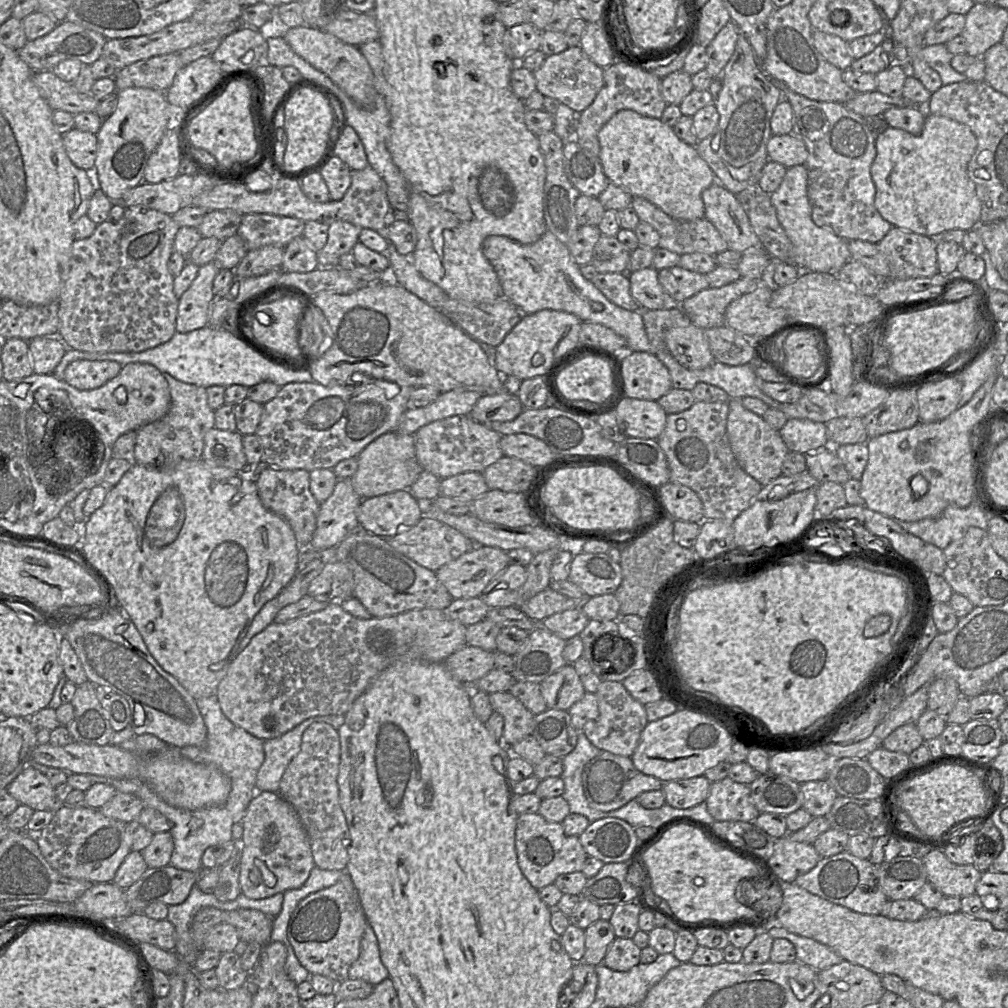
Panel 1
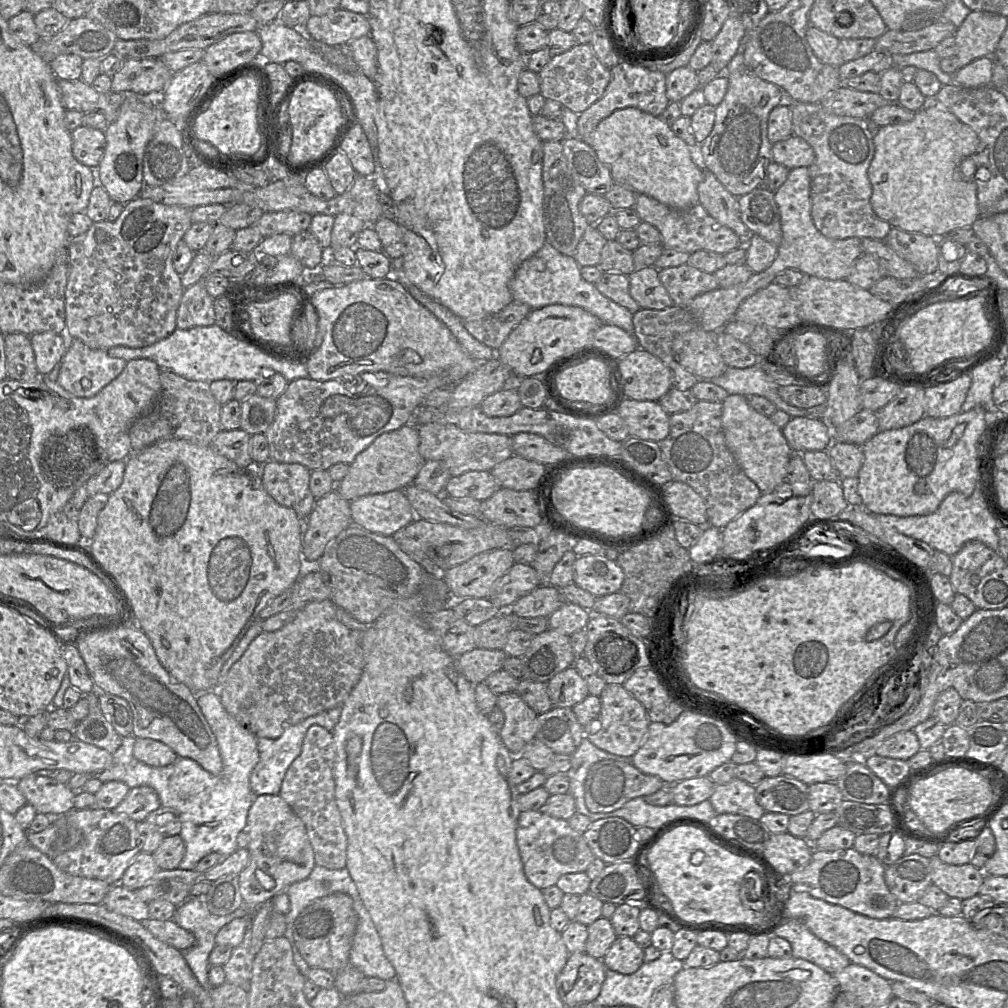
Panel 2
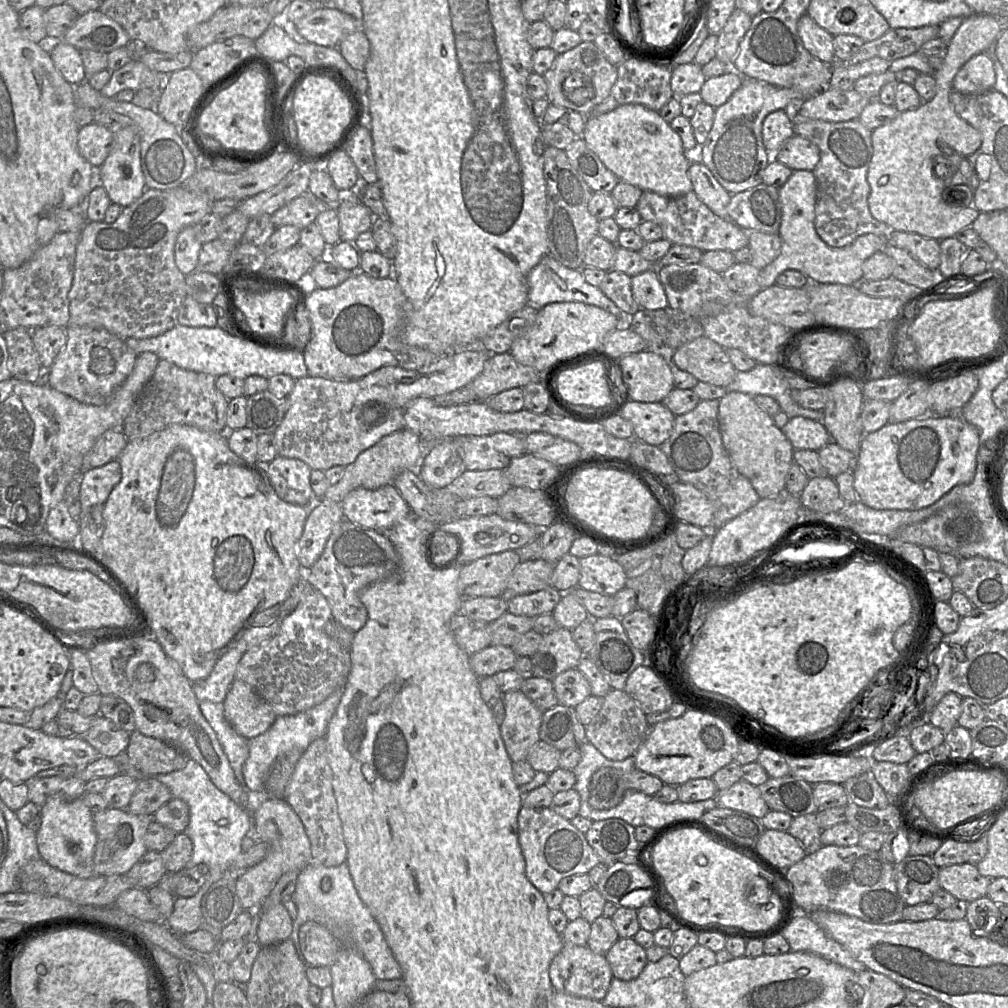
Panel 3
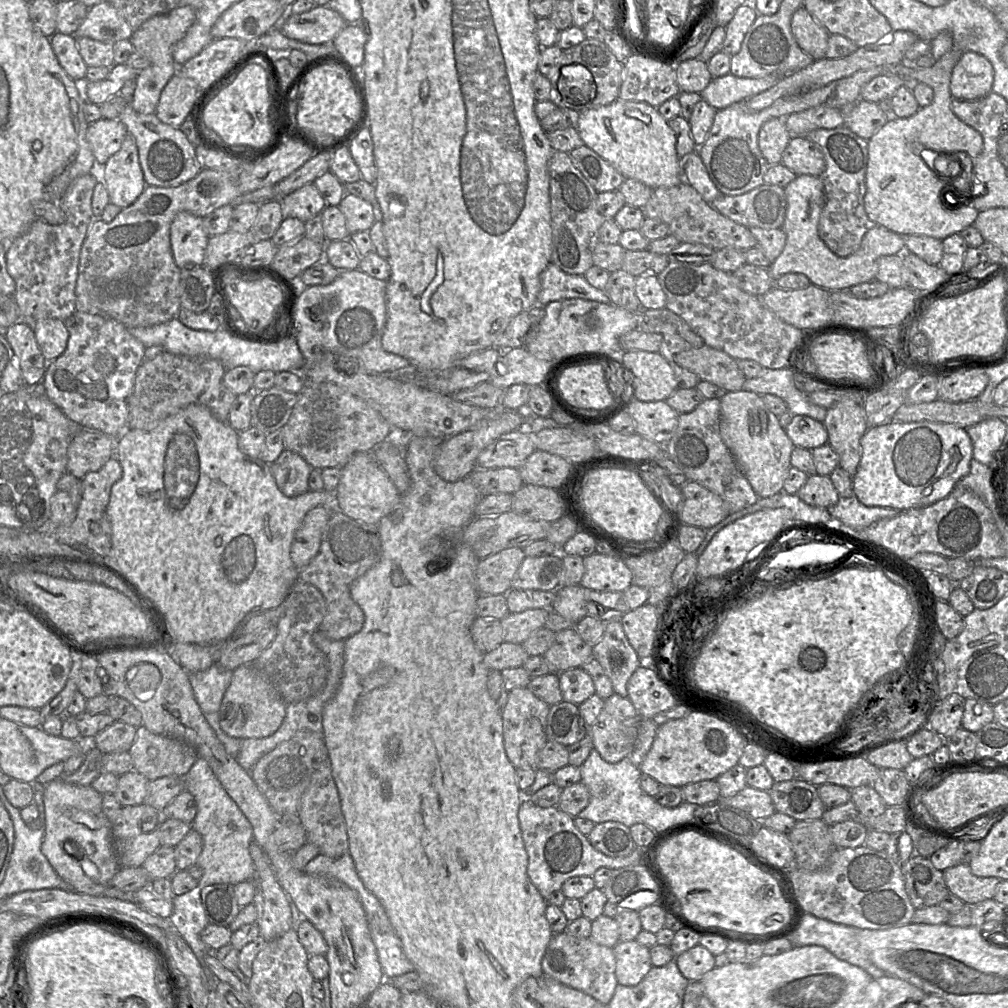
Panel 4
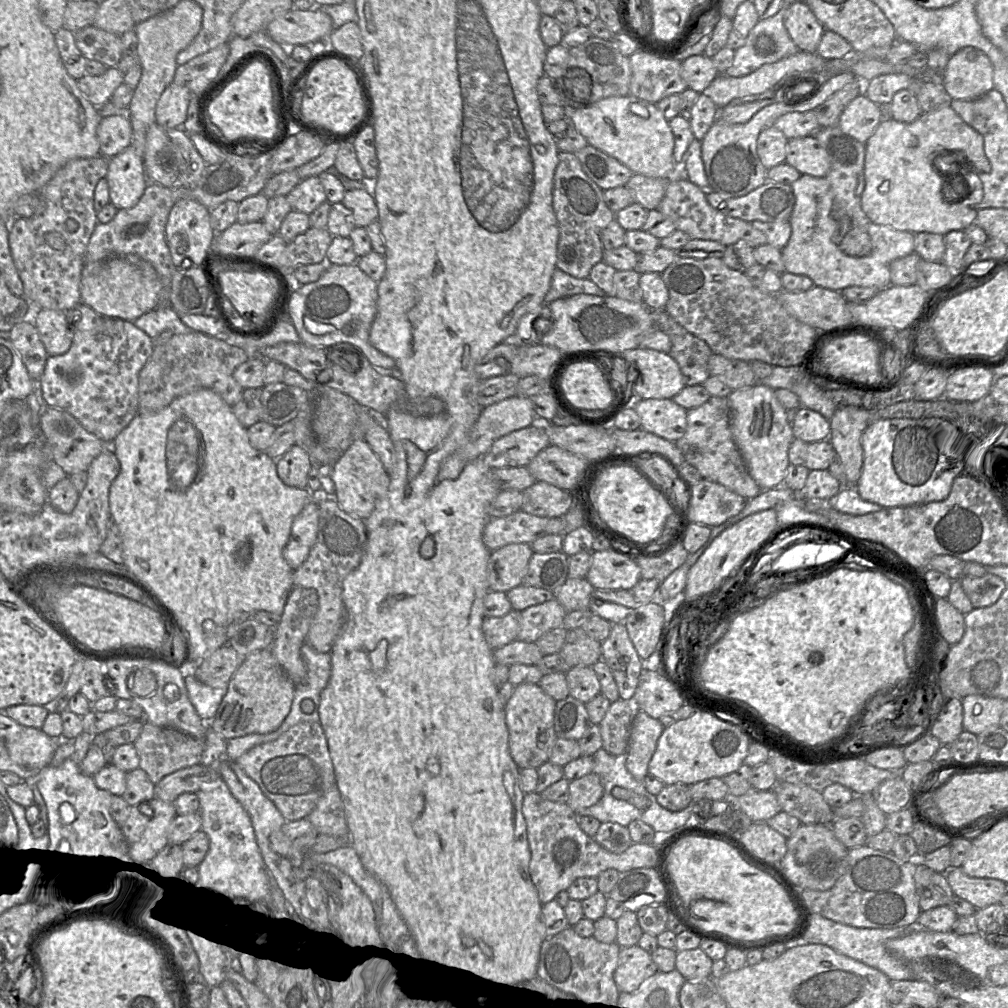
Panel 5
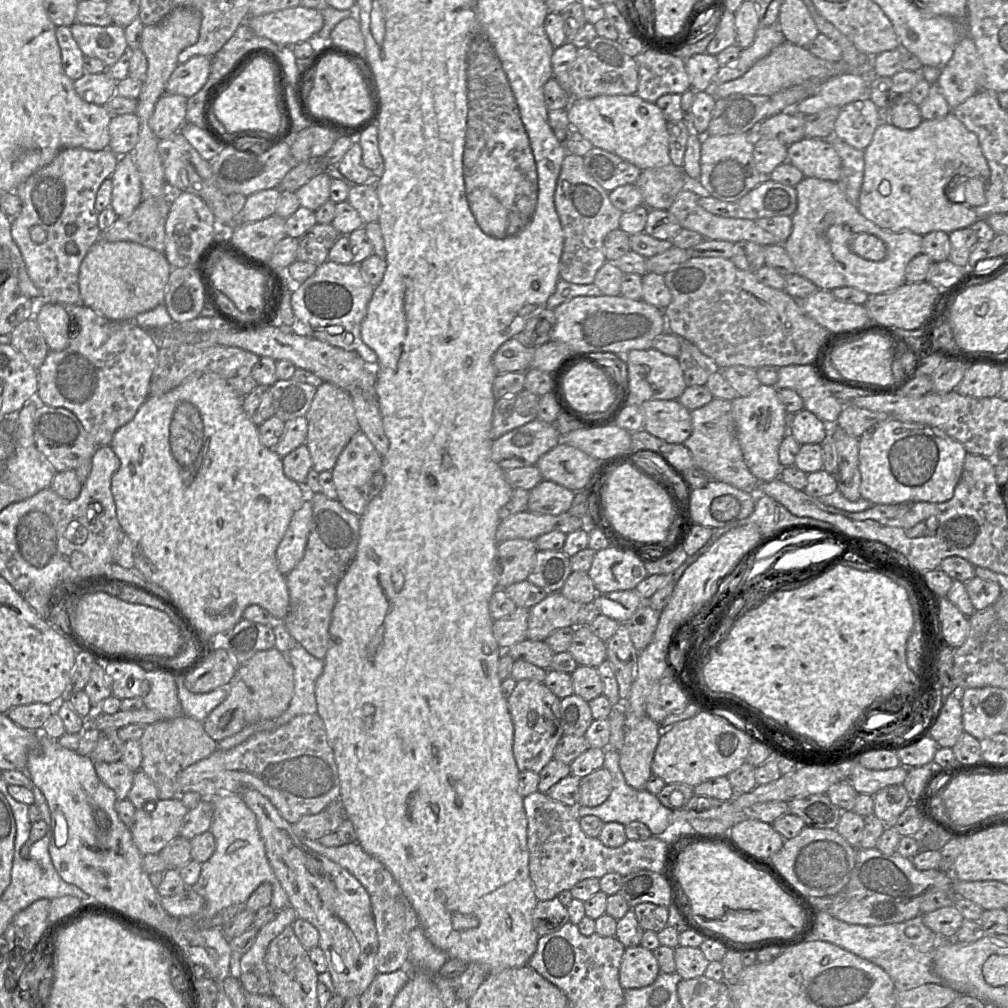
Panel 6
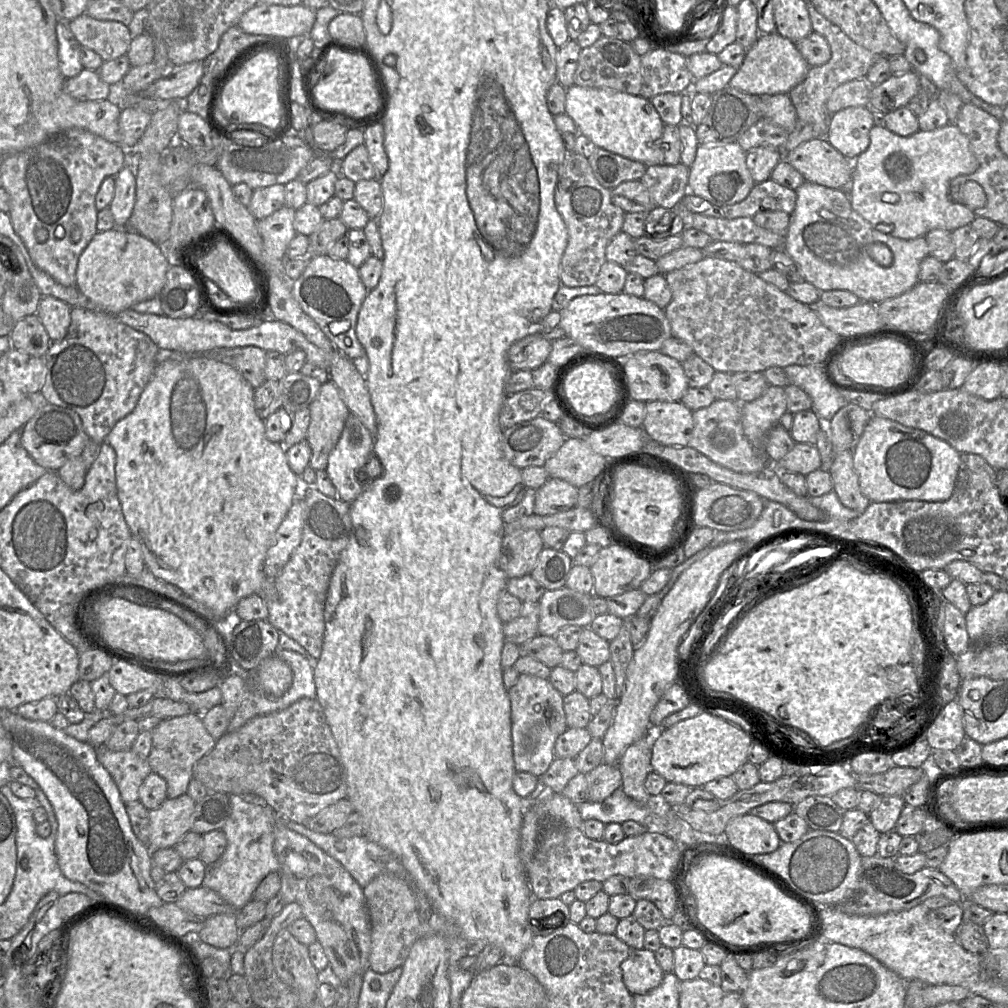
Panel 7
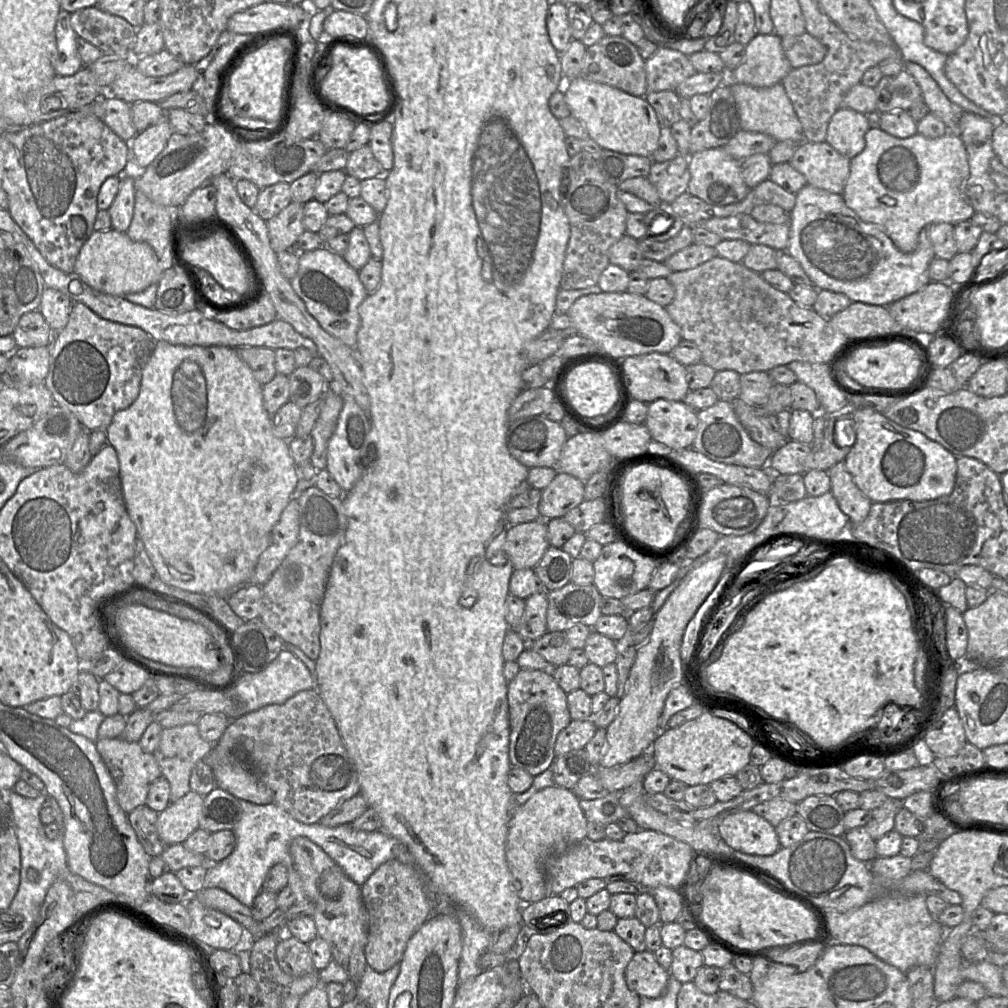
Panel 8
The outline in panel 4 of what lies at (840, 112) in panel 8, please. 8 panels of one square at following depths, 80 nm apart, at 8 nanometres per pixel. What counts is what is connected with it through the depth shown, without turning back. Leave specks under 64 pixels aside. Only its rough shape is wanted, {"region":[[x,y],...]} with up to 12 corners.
{"region":[[860,99],[844,125],[868,141],[887,121],[878,103]]}

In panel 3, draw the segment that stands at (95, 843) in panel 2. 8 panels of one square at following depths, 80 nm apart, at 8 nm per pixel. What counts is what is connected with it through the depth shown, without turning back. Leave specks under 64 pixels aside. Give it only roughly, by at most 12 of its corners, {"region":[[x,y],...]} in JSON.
{"region":[[93,814],[97,875],[125,875],[148,851],[153,815]]}

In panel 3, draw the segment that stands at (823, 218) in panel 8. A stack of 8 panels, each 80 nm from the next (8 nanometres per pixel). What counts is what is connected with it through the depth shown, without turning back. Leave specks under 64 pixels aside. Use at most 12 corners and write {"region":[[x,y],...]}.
{"region":[[793,171],[779,188],[781,250],[761,289],[786,270],[811,283],[858,285],[888,237],[829,247],[815,229],[816,179]]}

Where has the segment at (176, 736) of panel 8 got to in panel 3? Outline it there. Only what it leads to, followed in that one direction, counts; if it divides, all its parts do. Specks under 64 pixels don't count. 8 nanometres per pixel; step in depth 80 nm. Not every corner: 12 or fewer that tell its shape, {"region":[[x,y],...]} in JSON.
{"region":[[131,733],[126,752],[145,778],[183,769],[176,747]]}

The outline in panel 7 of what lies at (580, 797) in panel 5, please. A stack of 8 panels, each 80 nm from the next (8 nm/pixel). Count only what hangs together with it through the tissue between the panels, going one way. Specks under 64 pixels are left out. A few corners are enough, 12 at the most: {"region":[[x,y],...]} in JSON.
{"region":[[615,764],[586,774],[588,801],[602,802],[622,786]]}

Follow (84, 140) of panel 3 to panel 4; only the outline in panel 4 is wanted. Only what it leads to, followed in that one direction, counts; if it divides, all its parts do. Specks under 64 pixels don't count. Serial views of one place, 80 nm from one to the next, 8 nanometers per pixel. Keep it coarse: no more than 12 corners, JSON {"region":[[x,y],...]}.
{"region":[[119,119],[89,124],[86,139],[104,166],[128,136]]}

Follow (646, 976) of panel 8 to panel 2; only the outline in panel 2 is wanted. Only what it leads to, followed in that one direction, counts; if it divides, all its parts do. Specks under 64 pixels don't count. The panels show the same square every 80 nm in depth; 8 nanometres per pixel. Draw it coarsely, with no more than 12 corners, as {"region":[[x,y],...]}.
{"region":[[617,937],[604,956],[608,970],[633,974],[644,949],[632,937]]}

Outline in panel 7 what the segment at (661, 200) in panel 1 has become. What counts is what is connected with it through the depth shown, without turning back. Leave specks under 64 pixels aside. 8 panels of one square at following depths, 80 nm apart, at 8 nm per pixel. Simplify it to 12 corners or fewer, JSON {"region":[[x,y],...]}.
{"region":[[572,85],[565,113],[597,147],[664,164],[649,99]]}

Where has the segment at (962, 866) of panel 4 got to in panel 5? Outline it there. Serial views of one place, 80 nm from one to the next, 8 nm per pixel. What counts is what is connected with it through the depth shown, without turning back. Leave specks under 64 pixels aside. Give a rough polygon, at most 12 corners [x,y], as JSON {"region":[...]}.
{"region":[[945,874],[953,894],[976,909],[1000,903],[1005,882]]}

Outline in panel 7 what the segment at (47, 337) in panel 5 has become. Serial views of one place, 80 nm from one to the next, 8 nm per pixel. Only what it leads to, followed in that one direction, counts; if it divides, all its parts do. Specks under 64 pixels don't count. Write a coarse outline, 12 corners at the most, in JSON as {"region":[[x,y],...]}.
{"region":[[43,296],[37,316],[51,342],[65,338],[69,304]]}

